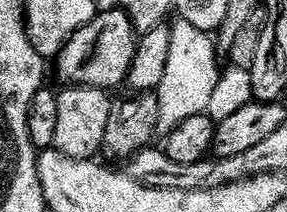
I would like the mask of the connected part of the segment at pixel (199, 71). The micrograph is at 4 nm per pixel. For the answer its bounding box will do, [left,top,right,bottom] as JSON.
[155,18,221,137]

